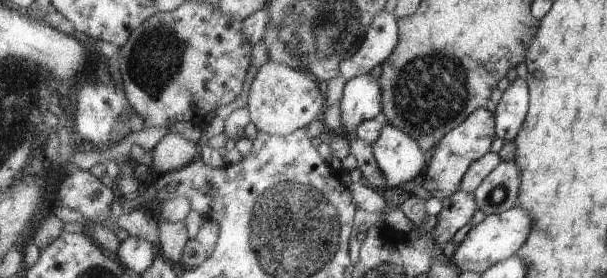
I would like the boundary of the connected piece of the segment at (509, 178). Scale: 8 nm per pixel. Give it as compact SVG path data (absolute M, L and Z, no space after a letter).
M502 161L495 171L475 191L479 211L488 215L501 215L517 206L520 197L521 169L514 161Z

